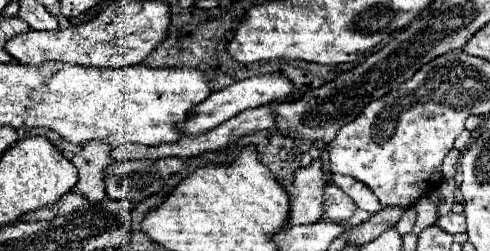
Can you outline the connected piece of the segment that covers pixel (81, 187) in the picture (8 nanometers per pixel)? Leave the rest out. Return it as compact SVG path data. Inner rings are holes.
M90 141L84 149L72 157L80 177L78 183L70 189L72 193L82 195L86 201L96 203L106 197L104 193L104 169L112 163L112 147L102 141Z

